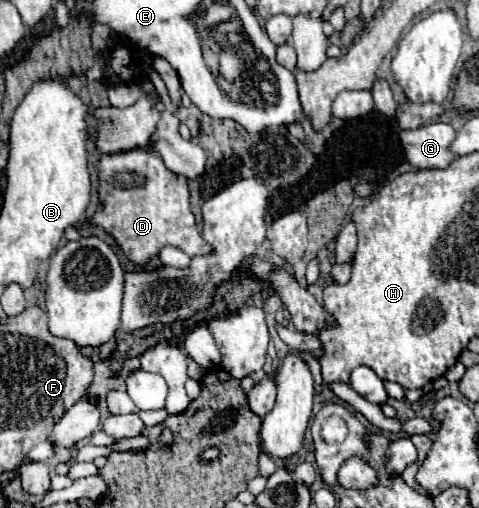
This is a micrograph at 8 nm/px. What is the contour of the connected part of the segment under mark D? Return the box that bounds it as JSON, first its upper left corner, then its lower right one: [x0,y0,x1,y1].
[89,149,213,265]

